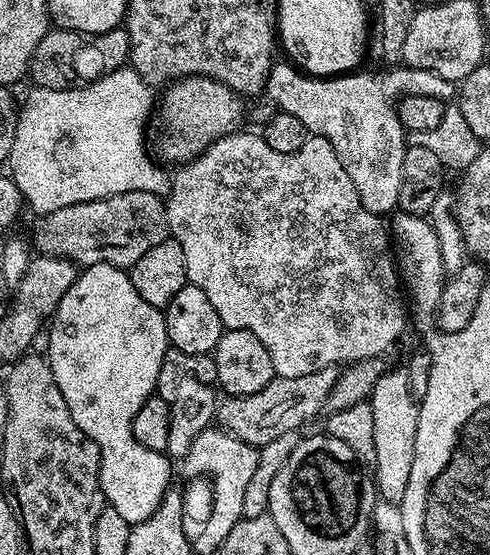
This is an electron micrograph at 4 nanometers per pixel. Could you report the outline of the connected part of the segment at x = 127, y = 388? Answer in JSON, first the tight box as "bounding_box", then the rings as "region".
{"bounding_box":[45,264,173,525],"region":[[[107,264],[89,265],[76,275],[73,286],[65,290],[65,298],[61,298],[50,328],[45,355],[57,386],[61,386],[61,394],[65,394],[65,406],[69,406],[73,422],[97,446],[103,499],[125,522],[131,525],[145,522],[173,484],[172,461],[163,452],[149,450],[133,438],[133,418],[137,418],[137,410],[145,406],[147,399],[156,395],[157,374],[161,374],[161,362],[169,347],[166,315],[137,294],[137,286],[133,286],[124,269]]]}

